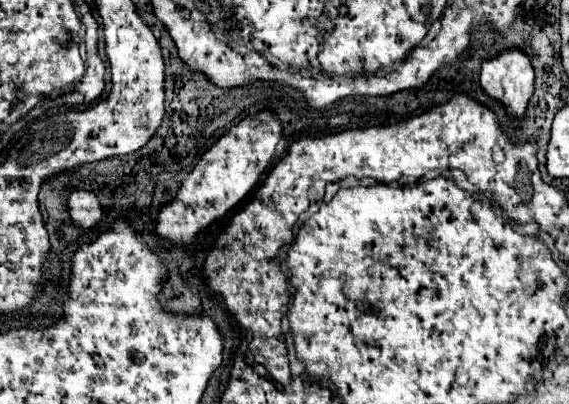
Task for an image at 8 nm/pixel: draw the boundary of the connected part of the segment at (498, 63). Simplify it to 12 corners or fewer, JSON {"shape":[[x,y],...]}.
{"shape":[[519,47],[481,63],[481,87],[521,119],[533,95],[531,59]]}

